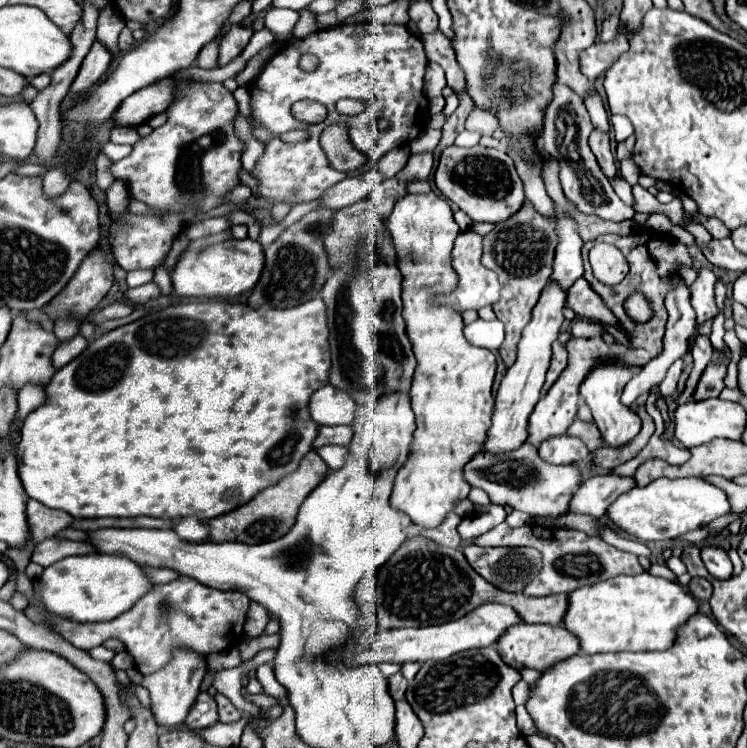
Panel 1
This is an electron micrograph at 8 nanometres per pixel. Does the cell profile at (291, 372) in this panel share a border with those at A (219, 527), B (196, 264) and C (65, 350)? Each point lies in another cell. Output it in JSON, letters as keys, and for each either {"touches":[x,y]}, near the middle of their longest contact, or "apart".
{"A":{"touches":[260,491]},"B":{"touches":[215,298]},"C":{"touches":[74,358]}}

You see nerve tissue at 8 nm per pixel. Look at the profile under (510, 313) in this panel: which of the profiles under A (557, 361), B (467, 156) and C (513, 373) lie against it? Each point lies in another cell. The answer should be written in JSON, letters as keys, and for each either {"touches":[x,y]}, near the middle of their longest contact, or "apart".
{"A":"apart","B":{"touches":[511,213]},"C":{"touches":[527,323]}}

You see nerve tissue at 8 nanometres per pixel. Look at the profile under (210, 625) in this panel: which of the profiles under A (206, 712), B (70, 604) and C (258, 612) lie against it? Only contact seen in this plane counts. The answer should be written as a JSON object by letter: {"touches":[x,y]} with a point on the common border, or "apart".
{"A":"apart","B":{"touches":[102,620]},"C":{"touches":[245,617]}}

